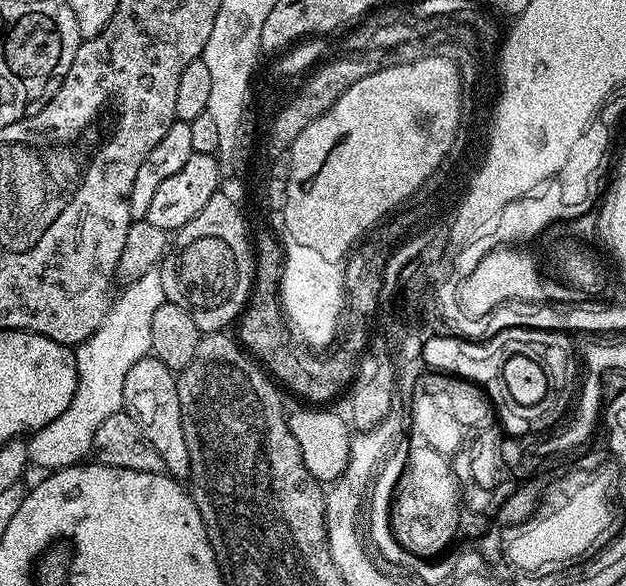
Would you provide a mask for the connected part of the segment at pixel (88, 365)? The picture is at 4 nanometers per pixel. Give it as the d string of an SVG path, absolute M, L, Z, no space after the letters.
M160 269L151 270L141 279L128 283L123 289L125 291L121 295L118 293L112 301L103 324L99 324L88 342L76 347L75 396L71 396L71 404L67 404L67 412L63 412L63 416L28 435L26 448L32 465L42 466L52 472L84 463L88 459L85 457L90 457L99 424L103 424L107 416L122 413L125 404L123 380L127 380L131 364L150 353L151 320L161 306L158 302L153 302L153 296L143 294L143 286L163 286Z

